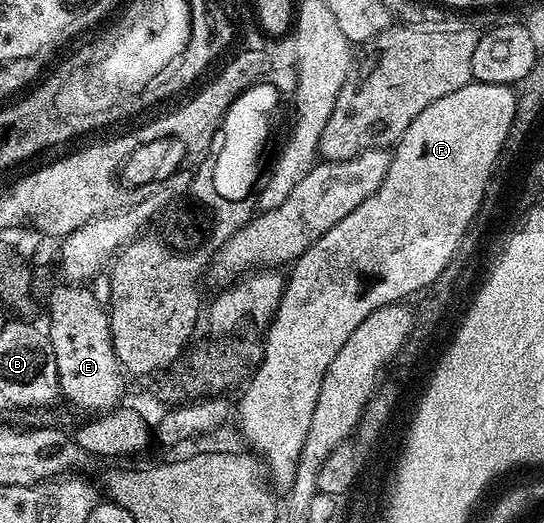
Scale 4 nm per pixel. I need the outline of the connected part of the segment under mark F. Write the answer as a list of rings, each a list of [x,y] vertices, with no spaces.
[[[472,81],[458,87],[458,91],[450,91],[450,95],[442,95],[442,99],[434,99],[434,103],[430,103],[430,107],[426,107],[426,111],[418,114],[418,119],[414,119],[414,123],[410,123],[410,127],[406,127],[406,131],[396,142],[388,174],[386,179],[382,179],[382,187],[378,187],[378,191],[374,191],[374,195],[370,195],[370,199],[366,199],[358,207],[354,207],[354,211],[350,211],[350,215],[346,215],[346,219],[338,219],[338,223],[334,223],[334,227],[330,227],[330,231],[326,231],[326,235],[322,235],[302,256],[291,262],[292,274],[290,272],[287,274],[280,306],[276,308],[276,314],[266,326],[268,338],[264,341],[264,358],[261,359],[256,374],[249,379],[248,386],[245,387],[244,394],[240,397],[240,402],[234,405],[234,421],[240,424],[240,433],[244,436],[245,443],[249,445],[245,446],[253,454],[262,458],[267,472],[268,469],[272,472],[273,482],[271,481],[271,484],[277,490],[287,491],[292,488],[296,468],[302,455],[302,447],[306,443],[306,435],[310,431],[310,419],[314,419],[318,391],[322,391],[322,379],[326,375],[326,367],[330,367],[334,355],[338,355],[338,351],[342,351],[342,343],[346,343],[346,339],[350,339],[350,335],[354,335],[354,327],[358,327],[358,323],[362,323],[362,319],[366,319],[366,315],[378,311],[378,307],[395,305],[408,299],[404,297],[414,296],[413,298],[415,298],[422,294],[428,285],[434,283],[434,279],[442,273],[443,268],[450,263],[455,252],[458,251],[459,240],[470,227],[475,212],[478,211],[483,201],[487,181],[491,178],[492,169],[503,149],[507,132],[510,131],[517,106],[517,94],[517,90],[511,85]]]

